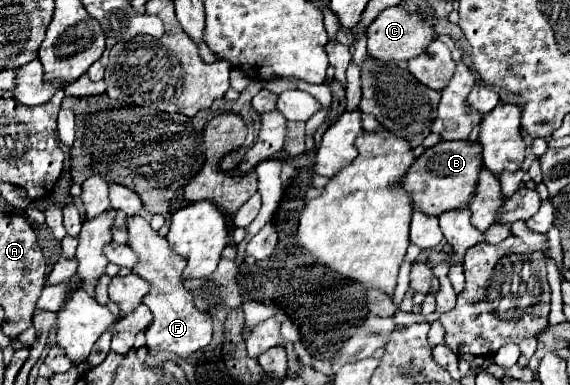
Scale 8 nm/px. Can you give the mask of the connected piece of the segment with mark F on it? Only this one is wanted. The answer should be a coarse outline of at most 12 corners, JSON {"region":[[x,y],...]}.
{"region":[[142,216],[128,218],[132,272],[150,284],[148,350],[206,348],[212,318],[184,286],[186,260]]}

